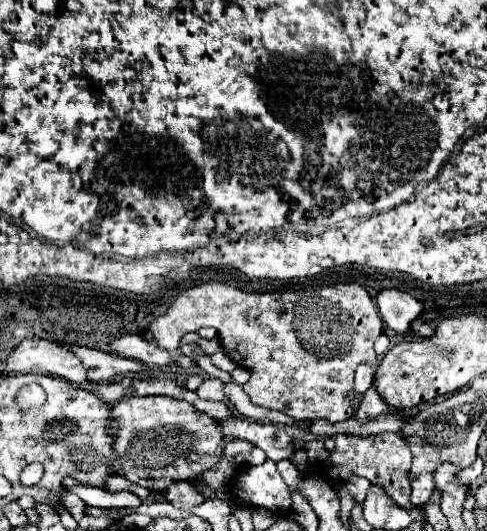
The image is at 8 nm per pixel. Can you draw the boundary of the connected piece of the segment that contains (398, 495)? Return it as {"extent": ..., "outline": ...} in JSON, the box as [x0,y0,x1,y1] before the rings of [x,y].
{"extent":[326,433,414,509],"outline":[[[382,433],[380,437],[356,437],[356,435],[336,435],[336,447],[326,459],[326,475],[334,481],[348,481],[350,477],[366,477],[372,485],[384,487],[388,497],[396,501],[402,509],[414,509],[410,503],[410,483],[406,473],[410,471],[412,453],[408,443],[398,433]]]}

